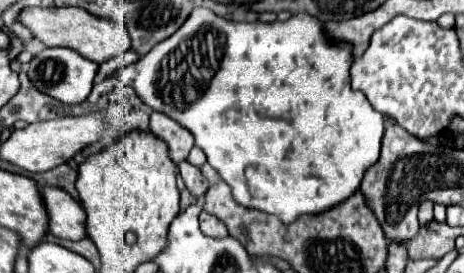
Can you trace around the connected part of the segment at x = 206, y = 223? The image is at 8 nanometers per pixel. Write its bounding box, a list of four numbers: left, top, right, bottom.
[199,211,227,237]

